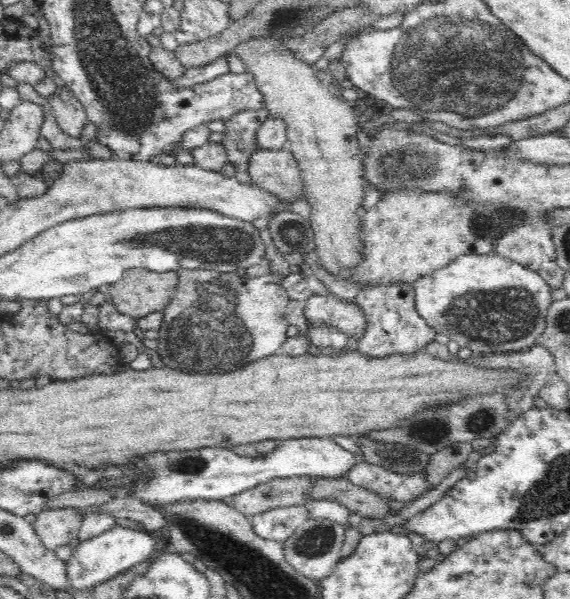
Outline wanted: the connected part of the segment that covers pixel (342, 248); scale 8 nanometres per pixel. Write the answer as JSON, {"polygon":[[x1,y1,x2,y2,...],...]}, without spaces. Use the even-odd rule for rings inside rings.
{"polygon":[[260,41,259,43,245,43,234,50,247,69,257,75,260,90,264,92,266,108,274,115,281,115,287,119,289,130,287,132,288,149,293,152,299,166,305,186,305,196,310,204,310,223,314,230,316,252,320,258,320,266,346,278,346,272,354,263,360,261,358,253,358,220,359,206,363,201,361,149,355,138,358,131,358,122,355,120,353,110,344,99,333,96,315,75,309,64,295,60,290,54,280,54,274,50,275,45,281,41]]}

